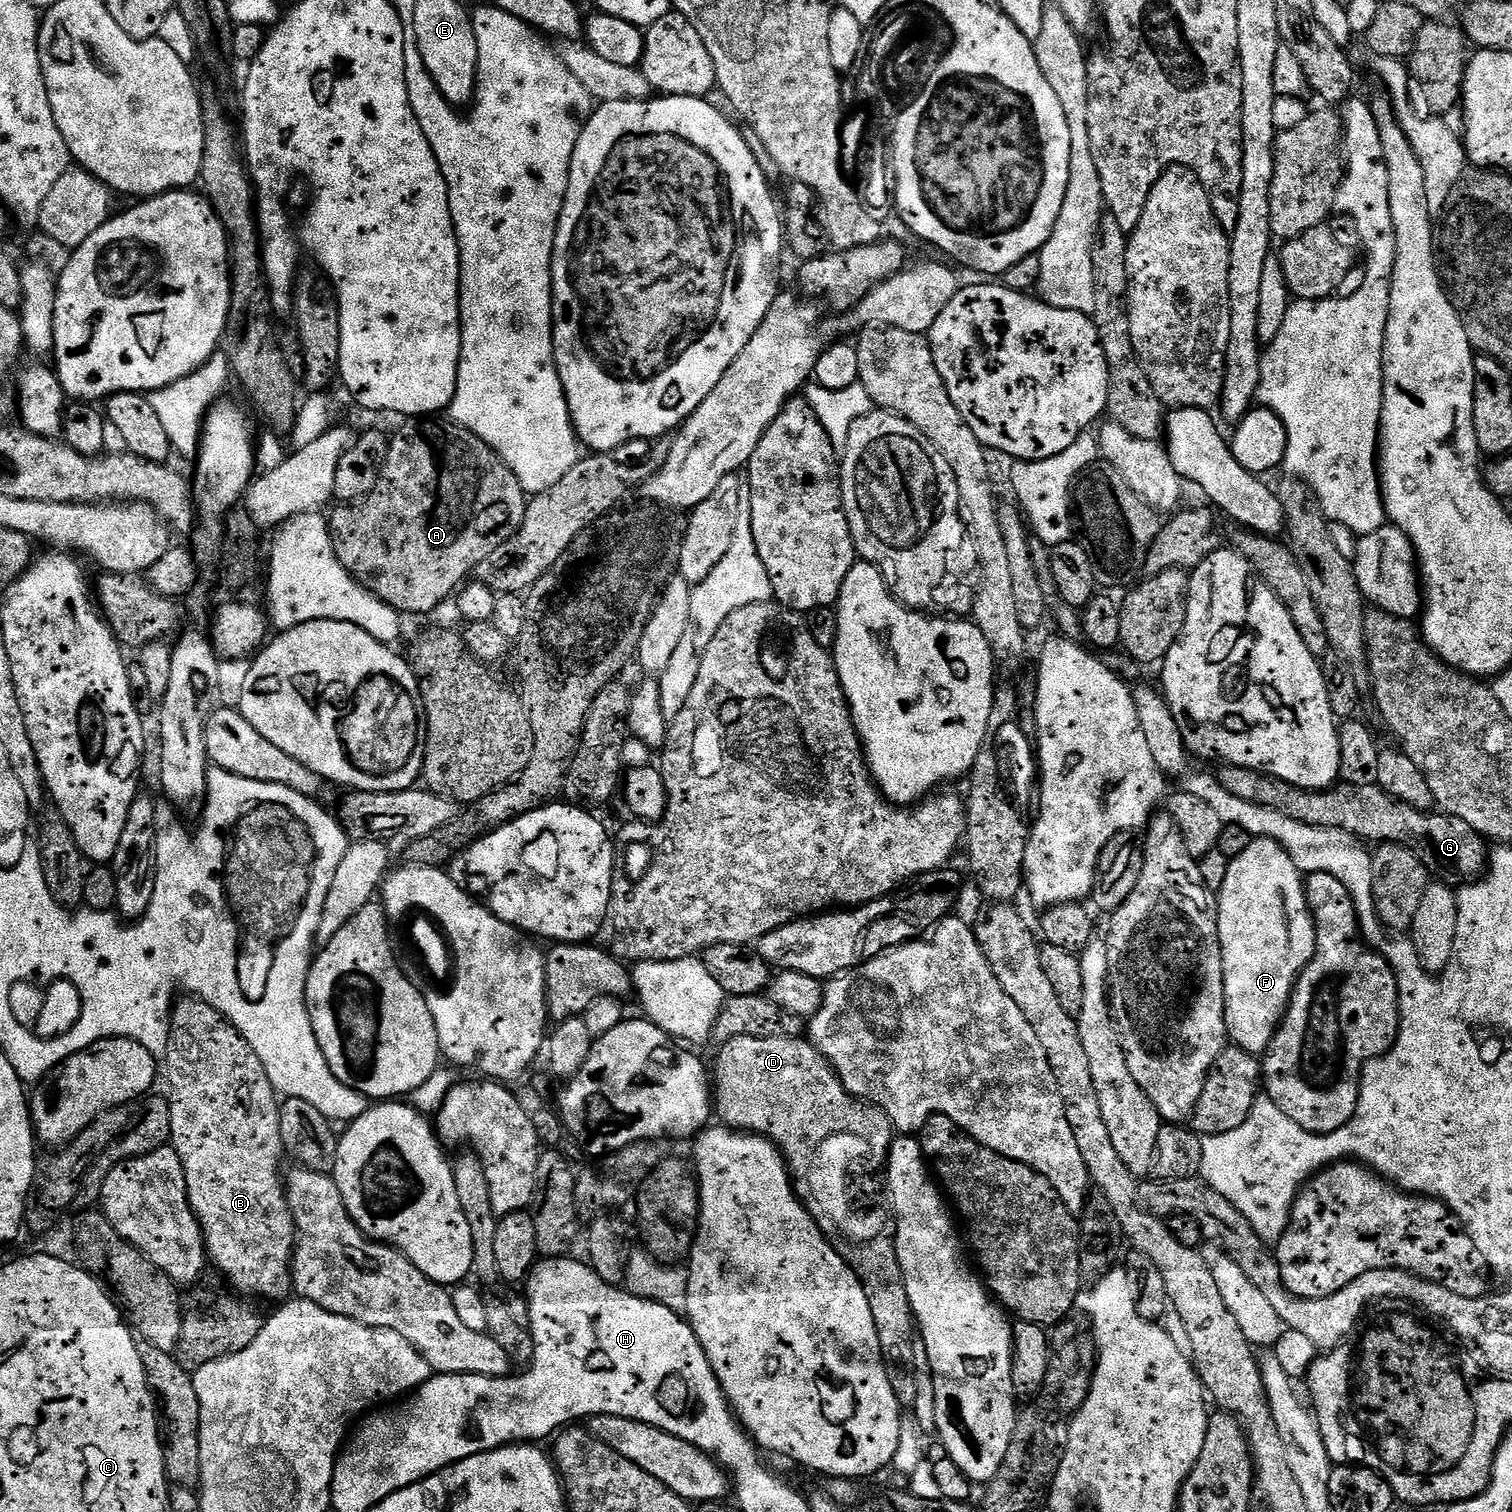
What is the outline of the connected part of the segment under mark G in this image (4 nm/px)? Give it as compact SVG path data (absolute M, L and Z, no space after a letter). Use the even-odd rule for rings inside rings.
M1224 766L1215 773L1222 787L1236 798L1254 806L1268 807L1294 822L1310 827L1333 828L1354 835L1361 842L1372 846L1397 844L1410 850L1428 867L1429 873L1452 886L1473 883L1485 875L1485 841L1462 818L1437 814L1432 810L1421 810L1415 804L1395 800L1379 784L1354 786L1345 782L1337 783L1327 790L1307 790L1275 780L1245 768Z

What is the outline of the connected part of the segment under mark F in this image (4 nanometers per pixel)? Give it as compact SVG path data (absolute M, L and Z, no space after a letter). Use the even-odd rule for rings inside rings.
M1252 838L1242 854L1229 859L1226 878L1214 900L1216 938L1220 943L1224 971L1224 1021L1231 1043L1249 1056L1259 1057L1268 1049L1284 1018L1284 1011L1288 1009L1288 1000L1300 971L1316 952L1316 922L1308 907L1304 885L1302 873L1278 841Z

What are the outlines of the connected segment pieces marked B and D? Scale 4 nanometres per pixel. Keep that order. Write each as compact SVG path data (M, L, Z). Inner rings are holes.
M177 999L170 1012L162 1080L168 1083L170 1146L184 1167L188 1202L203 1232L203 1245L211 1263L213 1260L228 1275L231 1287L241 1297L261 1296L264 1300L287 1297L294 1225L282 1176L280 1180L280 1159L286 1156L280 1137L281 1101L258 1054L240 1037L235 1023L223 1020L207 1000L183 999Z
M738 1036L732 1039L725 1039L720 1045L722 1045L720 1053L716 1056L716 1072L714 1068L714 1112L717 1117L720 1115L719 1123L735 1131L755 1134L772 1141L780 1149L790 1168L800 1168L800 1164L804 1164L804 1156L816 1148L814 1147L815 1144L820 1144L823 1140L830 1139L831 1136L857 1136L860 1140L884 1140L883 1142L893 1139L894 1129L892 1123L888 1121L887 1114L881 1108L876 1107L876 1105L861 1102L855 1096L849 1094L844 1089L844 1084L840 1077L832 1071L832 1065L817 1051L811 1039L801 1037L760 1038Z

